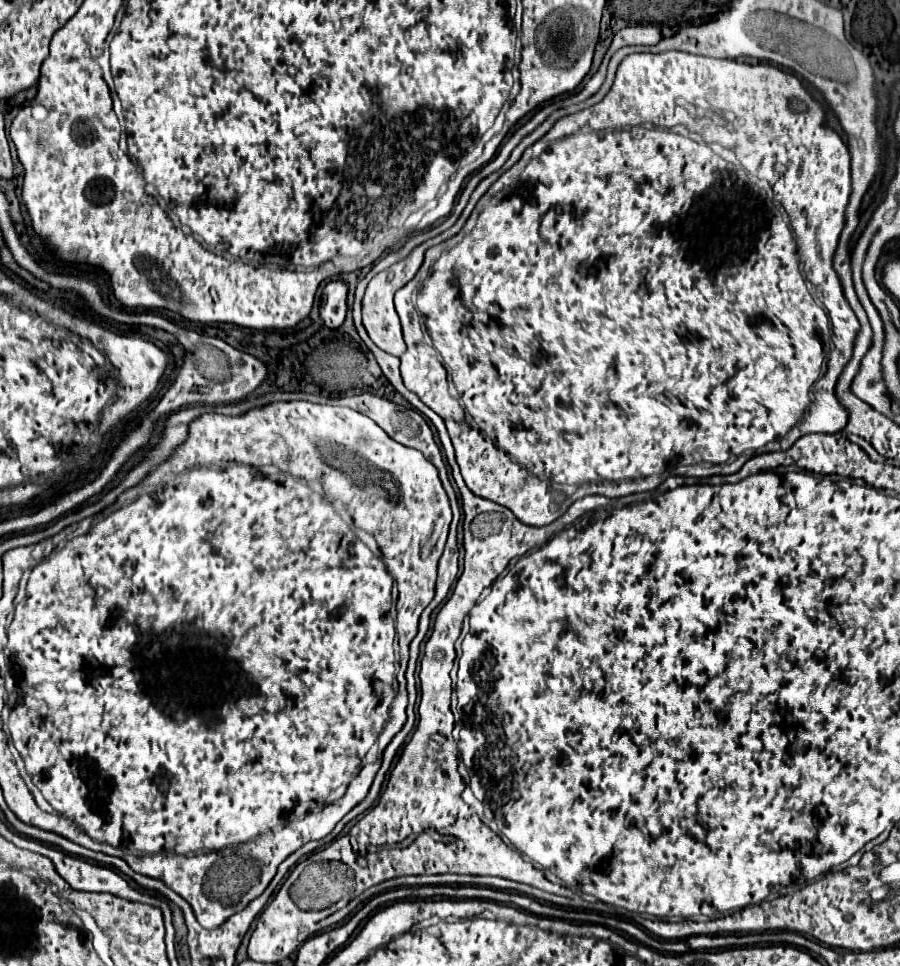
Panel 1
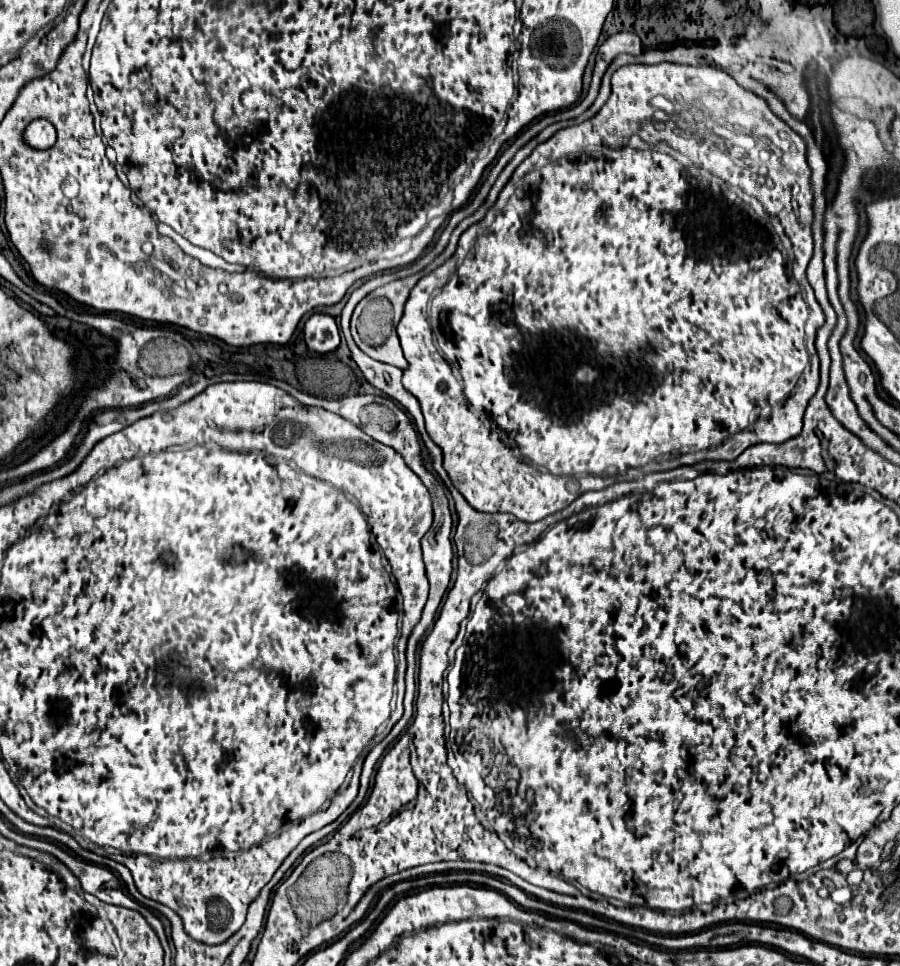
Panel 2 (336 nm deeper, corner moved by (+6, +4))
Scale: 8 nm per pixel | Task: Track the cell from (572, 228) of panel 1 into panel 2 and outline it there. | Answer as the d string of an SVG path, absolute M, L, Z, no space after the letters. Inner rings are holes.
M660 62L660 64L628 64L628 66L622 66L622 68L618 68L618 70L616 70L616 72L614 72L614 74L612 74L612 94L610 94L610 98L608 98L608 102L606 102L606 104L604 104L604 106L602 106L602 110L600 110L600 112L598 112L598 114L596 114L596 116L594 116L594 118L590 118L590 120L586 120L586 122L582 122L582 124L578 124L578 126L568 126L568 128L564 128L564 130L558 130L558 132L556 132L556 134L554 134L554 136L552 136L552 138L550 138L550 140L546 140L546 142L542 142L542 144L540 144L540 146L536 146L536 148L534 148L534 152L532 152L532 154L530 154L530 156L528 156L528 158L526 158L526 162L522 162L522 164L520 164L520 166L518 166L518 168L516 168L516 170L521 170L521 171L522 171L522 170L523 170L523 171L524 171L524 172L525 172L525 171L526 171L526 172L525 172L525 174L526 174L526 176L524 176L524 178L522 178L522 186L520 186L520 188L517 188L517 186L518 186L518 185L517 185L517 184L519 184L519 183L520 183L520 180L519 180L519 179L521 179L521 177L519 177L519 175L513 175L513 176L512 176L512 178L511 178L511 180L510 180L510 181L509 181L509 182L508 182L508 183L507 183L507 184L506 184L506 185L505 185L505 187L504 187L504 188L503 188L503 189L502 189L502 191L501 191L501 192L500 192L500 194L499 194L499 196L498 196L498 199L497 199L497 201L496 201L496 202L495 202L495 204L494 204L494 205L493 205L493 207L492 207L492 208L490 208L490 209L489 209L489 210L488 210L488 211L487 211L487 214L486 214L486 216L485 216L485 217L484 217L484 219L483 219L483 220L482 220L482 221L481 221L481 233L482 233L482 232L483 232L483 231L484 231L484 234L482 234L482 236L478 236L478 233L479 233L479 223L476 223L476 224L473 224L473 225L472 225L472 226L470 226L470 227L469 227L469 228L468 228L468 229L467 229L467 230L466 230L466 231L465 231L465 232L464 232L464 233L463 233L463 234L462 234L462 235L461 235L461 236L460 236L460 239L459 239L459 241L458 241L458 246L457 246L457 249L456 249L456 251L455 251L455 253L454 253L454 254L453 254L453 256L452 256L452 258L450 258L450 260L446 260L446 262L444 262L444 264L442 264L442 266L438 266L438 268L436 268L436 270L434 270L434 272L430 272L430 274L426 274L426 276L424 276L424 278L420 278L420 280L418 280L418 284L416 284L416 286L414 286L414 288L412 288L412 292L410 292L410 296L408 296L408 300L406 300L406 304L404 304L404 314L402 314L402 318L400 318L400 322L398 322L398 326L396 326L396 332L398 332L398 336L400 336L400 342L402 342L402 348L404 348L404 358L406 358L406 360L408 360L408 368L406 368L406 370L404 370L404 376L402 376L402 384L404 384L404 388L406 388L406 390L408 390L408 392L410 392L410 394L414 394L414 396L416 396L416 398L418 398L418 402L420 402L420 408L422 408L422 414L424 414L424 418L426 418L426 430L428 430L428 434L430 434L430 438L432 438L432 440L434 440L434 442L436 442L436 444L438 444L438 446L440 446L440 448L442 448L442 452L444 452L444 468L446 468L446 472L448 472L448 474L450 474L450 478L452 478L452 484L454 484L454 486L456 486L456 488L458 488L458 490L460 490L460 494L462 494L462 496L464 496L464 498L466 498L466 500L468 500L468 504L470 504L470 506L472 506L472 508L476 508L476 510L480 510L480 512L510 512L510 514L514 514L514 516L516 516L516 518L518 518L518 520L524 520L524 522L538 522L538 520L542 520L542 518L546 518L546 516L550 516L550 514L554 514L554 512L558 512L558 510L564 510L564 508L566 508L566 506L568 506L568 504L570 504L570 502L574 502L574 500L576 500L576 498L578 498L578 496L582 496L582 494L584 494L584 492L588 492L588 490L602 490L602 488L606 488L606 486L610 486L610 484L614 484L614 482L620 482L620 480L628 480L628 478L629 478L629 480L637 480L637 479L640 479L640 478L643 478L643 476L644 476L644 475L645 475L645 473L644 473L644 472L646 472L646 474L648 474L648 472L658 472L658 470L672 470L672 468L678 468L678 466L684 466L684 464L688 464L688 466L692 466L692 464L698 464L698 462L706 462L706 460L708 460L708 462L722 462L722 460L724 460L724 462L728 462L728 460L736 460L736 458L738 458L738 456L740 456L740 454L742 454L742 452L744 452L744 450L746 450L746 448L750 448L750 446L754 446L754 444L758 444L758 442L772 442L772 444L780 444L780 442L786 442L786 440L790 440L790 438L796 438L796 436L798 436L798 434L800 434L800 432L802 432L802 416L804 416L804 410L806 410L806 406L808 406L808 400L810 400L810 398L812 398L812 396L814 396L814 394L816 394L816 388L818 388L818 384L820 384L820 374L819 374L819 372L820 372L820 360L819 360L819 357L818 357L818 354L817 354L817 351L816 351L816 348L815 348L815 339L816 339L816 332L817 332L817 330L818 330L818 328L820 328L820 327L821 327L821 326L822 326L822 325L823 325L823 324L824 324L824 322L825 322L825 315L824 315L824 310L822 310L822 308L820 308L820 304L818 304L818 302L816 302L816 298L814 298L814 290L812 290L812 286L810 286L810 284L808 284L808 280L806 280L806 266L808 266L808 262L810 262L810 258L812 258L812 252L814 252L814 240L812 240L812 220L814 220L814 192L812 192L812 182L810 182L810 176L812 176L812 170L810 170L810 166L808 166L808 160L806 160L806 142L804 142L804 138L802 138L802 136L798 136L798 134L796 134L796 132L794 132L794 130L792 130L792 128L790 128L790 126L788 126L788 124L786 124L786 122L784 122L784 120L780 120L780 118L778 118L778 116L776 116L776 114L774 114L774 112L772 112L772 110L770 110L770 108L768 108L768 102L764 102L764 100L762 100L762 98L760 98L760 96L756 96L756 94L752 94L752 92L750 92L750 90L748 90L748 88L742 88L742 86L740 86L740 84L738 84L738 82L736 82L736 80L734 80L734 78L732 78L732 76L730 76L730 74L726 74L726 72L724 72L724 70L720 70L720 68L716 68L716 66L686 66L686 64L674 64L674 62ZM661 94L662 94L662 96L666 96L666 98L672 98L672 102L674 102L674 103L673 103L673 105L672 105L672 104L671 104L671 103L668 103L668 105L667 105L667 99L666 99L666 98L665 98L665 97L662 97L662 98L661 98ZM656 96L660 96L660 97L656 97ZM652 98L659 98L659 99L660 99L660 100L658 100L658 101L659 101L659 103L658 103L658 104L657 104L657 105L658 105L658 106L657 106L657 105L655 105L655 102L654 102L654 101L653 101L653 100L652 100ZM663 102L664 102L664 103L663 103ZM661 104L662 104L662 105L661 105ZM663 104L664 104L664 105L663 105ZM665 108L666 108L666 111L669 111L669 114L668 114L668 120L666 120L666 124L664 124L664 126L662 126L662 130L660 130L660 126L658 126L658 122L656 122L656 120L654 120L654 118L652 118L652 114L654 114L654 112L656 112L656 110L658 110L658 109L662 109L662 110L665 110ZM632 134L634 134L634 135L637 135L637 134L638 134L638 136L639 136L639 137L638 137L638 138L640 138L640 139L642 139L642 140L643 140L643 141L644 141L644 150L643 150L643 149L640 149L640 144L638 144L638 145L639 145L639 146L638 146L638 147L639 147L639 149L636 149L636 148L634 148L634 147L633 147L633 146L630 146L630 141L628 141L628 140L630 140L630 138L631 138L631 137L630 137L630 136L632 136ZM662 140L664 140L664 142L668 142L668 143L667 143L667 151L666 151L666 150L664 150L664 148L663 148L663 144L659 144L659 143L658 143L658 144L657 144L657 145L656 145L656 146L655 146L655 147L651 147L651 146L649 146L649 145L648 145L648 144L652 144L652 146L654 146L654 144L656 144L656 142L662 142ZM646 142L648 142L648 144L647 144L647 143L646 143ZM596 144L604 144L604 146L596 146ZM626 144L627 144L627 145L626 145ZM668 144L670 144L670 146L672 146L672 148L671 148L671 147L670 147L670 146L669 146L669 145L668 145ZM586 146L588 146L588 148L586 148ZM608 146L610 146L610 148L608 148ZM622 146L624 146L624 148L622 148ZM584 148L586 148L586 150L584 150ZM673 148L674 148L674 149L673 149ZM578 152L580 152L580 154L578 154ZM680 152L682 152L682 153L680 153ZM568 154L572 154L572 156L568 156ZM690 160L692 160L692 162L694 162L694 164L693 164L693 163L692 163L692 162L691 162L691 161L690 161ZM697 166L700 166L700 168L698 168L698 167L697 167ZM712 174L714 174L714 175L712 175ZM716 176L718 176L718 177L716 177ZM517 177L518 177L518 178L517 178ZM721 178L722 178L722 179L721 179ZM517 179L518 179L518 180L517 180ZM723 180L726 180L726 182L724 182L724 181L723 181ZM741 188L742 188L742 189L741 189ZM515 190L516 190L516 192L515 192ZM743 190L744 190L744 191L743 191ZM745 192L746 192L746 193L745 193ZM755 196L756 196L756 197L755 197ZM757 198L758 198L758 199L757 199ZM759 200L760 200L760 201L759 201ZM507 201L508 201L508 202L507 202ZM761 202L762 202L762 203L761 203ZM505 204L506 204L506 206L505 206ZM763 206L764 206L764 207L763 207ZM503 207L504 207L504 208L503 208ZM765 210L766 210L766 211L765 211ZM499 212L500 212L500 214L498 214L498 213L499 213ZM680 212L682 212L682 232L680 232L680 220L678 220L678 216L680 216ZM767 212L768 212L768 213L767 213ZM771 214L774 214L774 215L771 215ZM776 216L778 216L778 218L777 218L777 217L776 217ZM495 217L496 217L496 218L495 218ZM779 220L780 220L780 221L779 221ZM493 221L494 221L494 222L493 222ZM763 221L764 221L764 222L763 222ZM771 223L772 223L772 224L771 224ZM491 224L492 224L492 226L490 226L490 225L491 225ZM489 227L490 227L490 228L489 228ZM485 229L488 229L488 230L485 230ZM477 236L478 236L478 238L477 238ZM789 238L790 238L790 239L789 239ZM475 240L476 240L476 242L475 242ZM791 240L792 240L792 243L791 243ZM473 245L474 245L474 246L473 246ZM471 247L472 247L472 248L471 248ZM469 250L470 250L470 252L469 252ZM710 250L712 250L712 268L710 268ZM789 250L791 250L791 251L792 251L792 252L791 252L791 253L788 253L788 251L789 251ZM465 257L466 257L466 258L465 258ZM462 258L464 258L464 260L462 260ZM460 260L462 260L462 264L460 264ZM458 266L460 266L460 268L458 268ZM452 272L454 272L454 274L452 274ZM448 276L452 276L452 278L450 278L450 280L448 280ZM444 284L446 284L446 286L444 286ZM800 287L801 287L801 293L802 293L802 295L803 295L803 298L804 298L804 300L802 300L802 296L800 296ZM440 288L442 288L442 290L440 290ZM436 290L440 290L440 292L438 292L438 294L436 294L436 296L434 296L434 298L432 298L432 292L436 292ZM442 298L448 298L448 302L444 302L444 306L448 306L448 308L450 308L450 306L452 306L452 326L454 326L454 332L452 332L452 346L454 346L454 350L452 350L452 352L454 352L454 360L456 360L456 366L458 366L458 374L460 374L460 378L458 378L458 376L456 376L456 374L454 374L454 372L452 372L452 368L450 368L450 364L448 364L448 362L446 362L446 358L442 358L442 354L440 354L440 352L438 352L438 350L436 350L436 346L434 346L434 342L432 342L432 328L430 328L430 324L428 324L428 314L426 314L426 310L428 310L428 302L430 302L430 300L432 300L432 308L434 308L434 306L436 306L436 304L438 304L438 300L442 300ZM804 301L805 301L805 302L806 302L806 304L808 304L808 306L806 306L806 304L804 304ZM808 308L809 308L809 309L808 309ZM630 350L632 350L632 356L628 356L628 354L630 354ZM536 352L538 352L538 354L536 354ZM796 384L798 384L798 385L797 385L797 386L796 386ZM792 388L796 388L796 390L794 390L794 394L792 394L792 396L788 396L788 392L792 392ZM784 396L788 396L788 398L786 398L786 400L784 400ZM780 400L784 400L784 402L782 402L782 404L778 404L778 402L780 402ZM776 404L778 404L778 406L780 406L780 408L778 408L778 406L776 406ZM774 406L776 406L776 408L774 408ZM772 408L774 408L774 410L772 410ZM768 412L772 412L772 414L770 414L770 418L766 418L766 420L764 420L764 416L768 416ZM756 420L758 420L758 422L756 422ZM744 424L754 424L754 426L752 426L752 428L750 428L750 430L746 430L746 432L742 432L742 430L744 430ZM736 432L738 432L738 434L736 434ZM734 434L736 434L736 436L734 436ZM728 436L732 436L732 438L728 438ZM726 438L728 438L728 440L726 440ZM724 440L726 440L726 442L724 442ZM722 442L724 442L724 444L722 444ZM716 444L720 444L720 446L716 446ZM714 446L716 446L716 448L714 448ZM698 450L704 450L704 452L698 452ZM692 452L696 452L696 454L692 454ZM682 454L686 454L686 456L682 456ZM678 456L680 456L680 458L678 458ZM672 458L676 458L676 460L672 460ZM654 460L670 460L670 462L654 462ZM644 464L648 464L648 466L644 466ZM642 466L644 466L644 468L642 468ZM636 468L642 468L642 471L641 471L641 470L640 470L640 469L636 469ZM626 470L627 470L627 471L626 471ZM608 472L616 472L616 474L614 474L614 476L612 476L612 474L608 474ZM592 474L598 474L598 476L596 476L596 478L594 478L594 476L592 476Z

